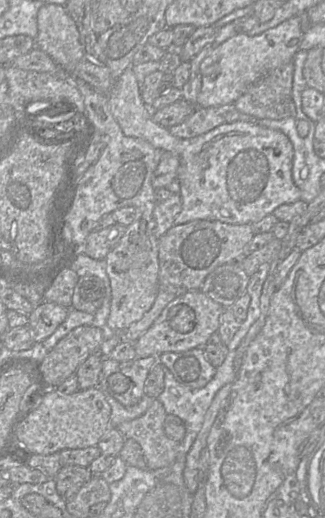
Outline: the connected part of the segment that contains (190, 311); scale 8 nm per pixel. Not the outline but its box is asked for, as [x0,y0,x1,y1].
[135,290,225,357]

